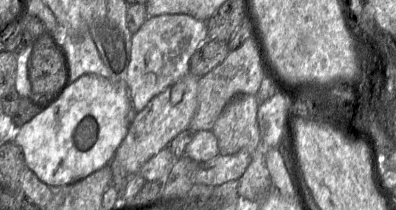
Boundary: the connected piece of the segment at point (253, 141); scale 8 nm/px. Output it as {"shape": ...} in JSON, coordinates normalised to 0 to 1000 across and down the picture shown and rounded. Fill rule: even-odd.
{"shape":[[[601,452],[563,519],[535,624],[558,738],[609,714],[641,729],[659,686],[649,538],[654,481],[644,452]]]}

